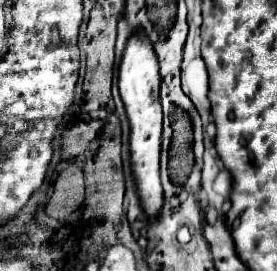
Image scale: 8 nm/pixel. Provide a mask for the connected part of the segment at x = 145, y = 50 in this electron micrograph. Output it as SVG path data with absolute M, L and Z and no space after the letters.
M144 31L130 35L118 71L118 89L126 105L130 119L130 151L132 151L132 169L138 183L138 193L144 205L144 211L154 219L162 209L162 185L160 185L160 135L162 135L162 107L160 107L160 73L158 73L158 55L150 37Z

